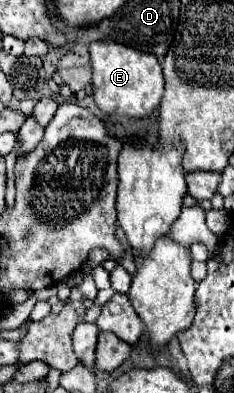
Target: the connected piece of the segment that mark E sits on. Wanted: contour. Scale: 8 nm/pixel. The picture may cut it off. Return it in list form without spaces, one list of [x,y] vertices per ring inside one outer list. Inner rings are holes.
[[[95,41],[89,51],[93,65],[93,97],[103,113],[119,113],[131,119],[141,119],[159,109],[163,97],[163,75],[155,55],[141,53],[115,41]]]

